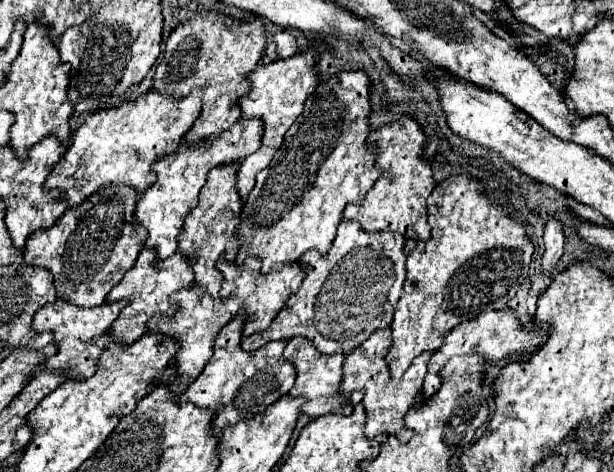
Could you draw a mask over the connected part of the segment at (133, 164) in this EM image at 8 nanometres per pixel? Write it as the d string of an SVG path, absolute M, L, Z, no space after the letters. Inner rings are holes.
M148 92L136 100L98 110L74 132L72 144L46 178L44 190L58 188L62 200L66 200L70 208L80 206L98 190L114 184L126 184L142 194L152 186L152 182L156 182L152 164L178 148L182 136L196 122L200 106L200 92L192 92L184 100L172 100Z

